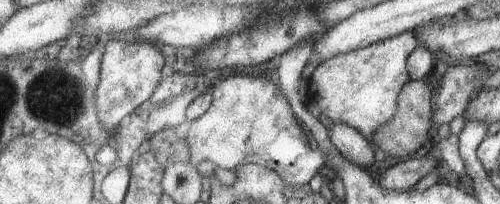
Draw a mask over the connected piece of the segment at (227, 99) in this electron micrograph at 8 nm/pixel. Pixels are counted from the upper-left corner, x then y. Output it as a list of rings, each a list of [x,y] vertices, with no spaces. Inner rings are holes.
[[[233,75],[210,87],[210,96],[212,100],[207,111],[188,123],[184,138],[190,151],[190,162],[194,166],[200,161],[210,161],[213,167],[233,171],[238,165],[257,164],[273,170],[286,184],[294,188],[307,184],[324,165],[324,155],[319,149],[311,150],[309,147],[309,135],[291,111],[280,87],[267,77]]]

